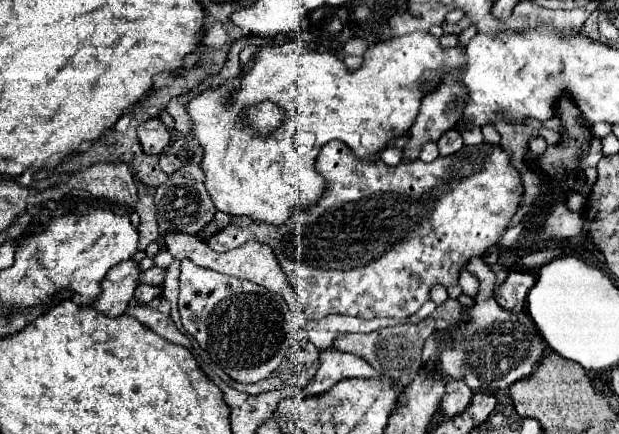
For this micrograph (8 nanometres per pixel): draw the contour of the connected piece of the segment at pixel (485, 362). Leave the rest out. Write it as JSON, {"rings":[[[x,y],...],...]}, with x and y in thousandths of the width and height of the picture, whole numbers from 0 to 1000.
{"rings":[[[780,597],[758,601],[754,624],[774,643],[774,675],[767,680],[767,703],[758,717],[758,735],[745,767],[700,767],[683,800],[683,841],[696,832],[716,869],[748,873],[767,906],[819,896],[832,878],[861,859],[868,836],[877,827],[884,790],[874,781],[851,721],[848,740],[835,740],[835,726],[826,726],[826,717],[816,717],[803,703],[796,684],[801,634]]]}

